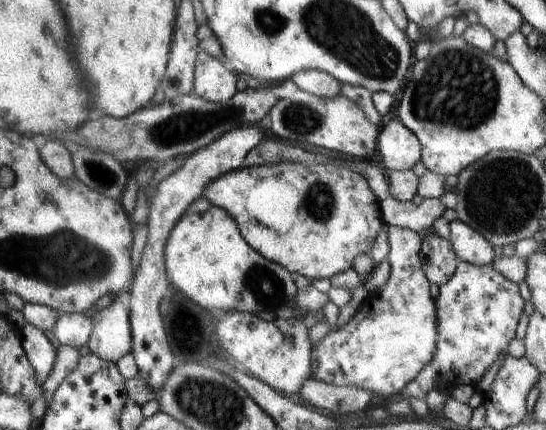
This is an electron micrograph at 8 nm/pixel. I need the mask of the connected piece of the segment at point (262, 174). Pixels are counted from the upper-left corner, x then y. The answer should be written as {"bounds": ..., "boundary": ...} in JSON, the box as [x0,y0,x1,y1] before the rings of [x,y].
{"bounds":[202,162,384,280],"boundary":[[[281,162],[272,166],[241,167],[237,171],[229,172],[219,179],[212,181],[203,190],[202,196],[206,197],[211,205],[222,207],[227,211],[238,225],[243,239],[265,259],[278,263],[287,269],[287,271],[305,276],[310,280],[330,279],[330,277],[338,273],[343,273],[353,268],[353,260],[357,255],[365,255],[365,253],[369,253],[373,249],[375,237],[377,237],[377,233],[379,233],[380,227],[384,223],[380,212],[380,202],[368,186],[367,180],[357,172],[352,172],[349,168],[335,166],[333,164],[315,164],[311,168],[308,168],[302,163]]]}

